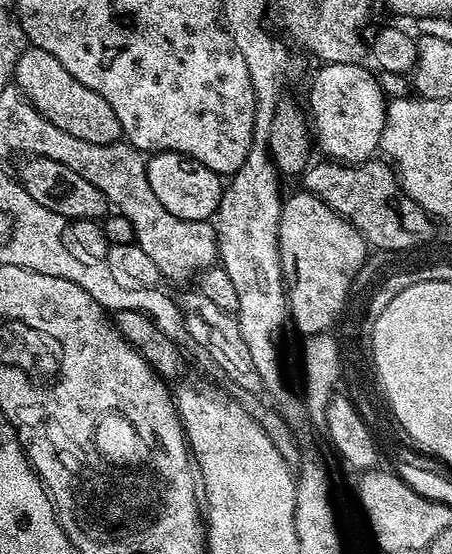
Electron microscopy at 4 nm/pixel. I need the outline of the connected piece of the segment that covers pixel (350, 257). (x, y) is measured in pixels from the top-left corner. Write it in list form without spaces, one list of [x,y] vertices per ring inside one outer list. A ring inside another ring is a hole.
[[[298,192],[283,201],[280,215],[280,265],[290,304],[289,321],[299,335],[327,333],[343,308],[348,308],[352,281],[367,261],[369,246],[358,230],[320,197]]]

